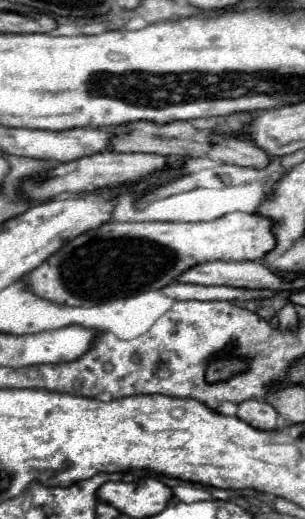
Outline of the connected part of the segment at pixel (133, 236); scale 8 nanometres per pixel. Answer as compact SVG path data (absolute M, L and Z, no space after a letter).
M232 212L212 222L106 222L96 230L90 230L74 240L70 240L64 248L52 254L42 266L28 272L22 282L40 298L46 298L64 306L94 306L94 302L114 300L132 296L138 292L158 290L176 282L180 272L192 268L192 264L210 262L210 260L262 260L264 252L270 252L276 246L272 236L272 222L260 214L244 214Z

